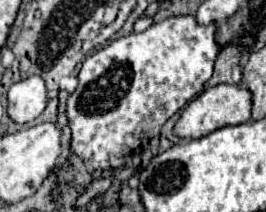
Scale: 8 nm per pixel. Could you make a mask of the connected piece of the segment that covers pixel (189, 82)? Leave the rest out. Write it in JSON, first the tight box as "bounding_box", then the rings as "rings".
{"bounding_box":[67,16,219,170],"rings":[[[173,16],[173,18],[167,18],[167,20],[161,20],[157,24],[153,24],[151,28],[147,28],[145,32],[139,32],[139,34],[129,34],[129,36],[123,36],[123,38],[117,38],[113,40],[109,46],[97,50],[95,54],[91,54],[83,66],[81,66],[81,72],[79,72],[79,84],[77,84],[77,90],[67,98],[67,122],[69,122],[69,128],[71,128],[71,150],[75,156],[79,156],[83,160],[83,164],[91,166],[93,170],[111,170],[111,168],[121,168],[121,158],[133,158],[133,156],[139,156],[143,154],[143,150],[149,148],[149,140],[153,136],[159,134],[161,126],[177,112],[181,110],[191,98],[195,98],[201,90],[203,90],[203,84],[211,78],[213,74],[213,64],[215,64],[215,58],[219,54],[219,46],[215,42],[215,24],[207,24],[207,26],[201,26],[197,24],[195,16]]]}

